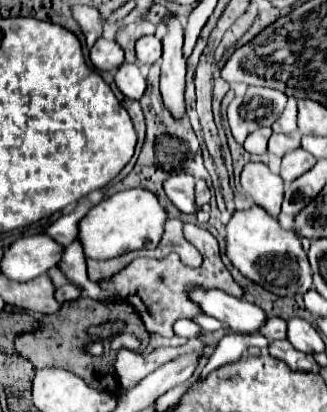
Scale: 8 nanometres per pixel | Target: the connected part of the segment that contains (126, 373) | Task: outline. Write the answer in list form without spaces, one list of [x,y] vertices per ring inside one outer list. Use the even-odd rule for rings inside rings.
[[[192,338],[177,348],[155,348],[151,354],[137,354],[133,350],[121,349],[117,352],[115,360],[116,375],[125,390],[131,390],[139,384],[145,376],[151,374],[163,362],[177,358],[179,354],[197,352],[201,353],[205,344],[198,338]],[[195,346],[195,348],[193,348]]]

